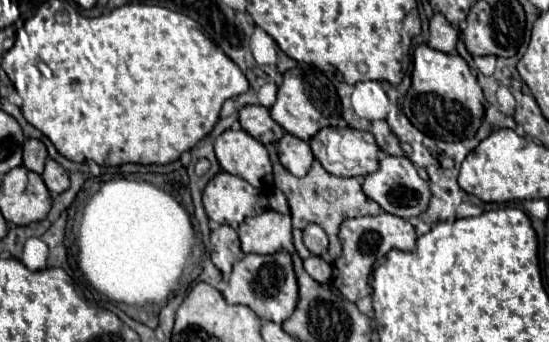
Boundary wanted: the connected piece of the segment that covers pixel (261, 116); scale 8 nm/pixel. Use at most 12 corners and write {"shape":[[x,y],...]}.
{"shape":[[245,106],[239,122],[263,144],[279,142],[285,130],[265,106]]}

